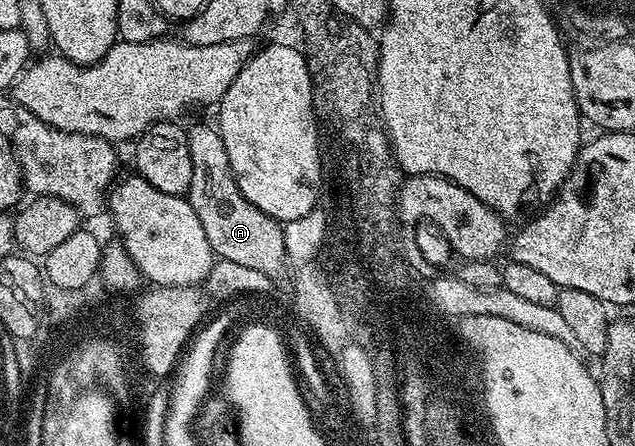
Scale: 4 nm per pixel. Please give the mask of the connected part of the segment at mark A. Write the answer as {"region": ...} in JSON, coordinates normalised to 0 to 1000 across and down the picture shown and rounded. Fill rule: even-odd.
{"region":[[[334,274],[299,283],[294,325],[301,332],[301,415],[294,444],[301,469],[307,469],[307,487],[320,502],[320,522],[326,522],[337,574],[406,603],[414,614],[424,608],[424,576],[436,599],[446,596],[449,581],[452,590],[447,507],[402,469],[402,460],[376,433],[376,415],[364,388],[364,361],[357,361],[357,325],[351,325],[340,283]]]}

